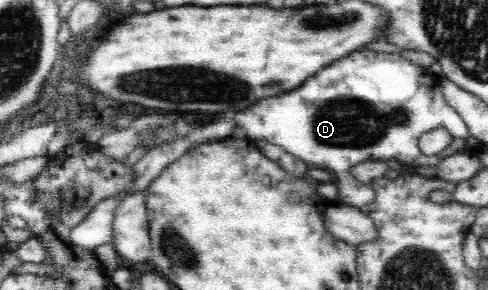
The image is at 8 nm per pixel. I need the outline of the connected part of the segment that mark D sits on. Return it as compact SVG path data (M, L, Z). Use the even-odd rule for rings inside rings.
M367 49L355 51L344 58L338 59L338 61L330 63L328 66L324 66L318 73L304 81L302 86L288 91L287 94L262 98L255 105L240 110L233 119L221 119L200 128L190 129L185 138L178 136L171 142L162 142L160 145L148 150L133 166L133 183L131 186L128 186L124 192L114 195L112 199L100 201L86 215L86 219L72 229L72 244L93 251L100 245L113 244L113 211L120 198L138 190L147 190L148 182L152 182L157 175L160 175L161 171L164 171L165 167L168 167L169 163L176 161L190 146L196 145L198 142L220 141L228 138L232 135L236 125L246 129L245 137L252 142L264 140L266 143L281 147L290 155L294 155L307 163L309 167L323 170L332 169L339 179L337 185L338 196L335 204L357 208L372 203L375 195L370 185L358 183L350 177L348 168L352 167L352 165L368 160L385 161L392 157L398 159L403 165L412 163L414 167L418 167L418 165L437 165L440 160L449 155L466 151L466 141L470 139L471 135L463 119L444 102L441 91L441 78L424 71L425 68L422 66L416 66L412 62L402 59L400 54L392 55L392 53L398 53L398 51L393 49L386 49L384 52ZM438 128L444 128L450 134L450 143L434 155L422 153L418 145L420 137L424 133L430 133L430 131Z

